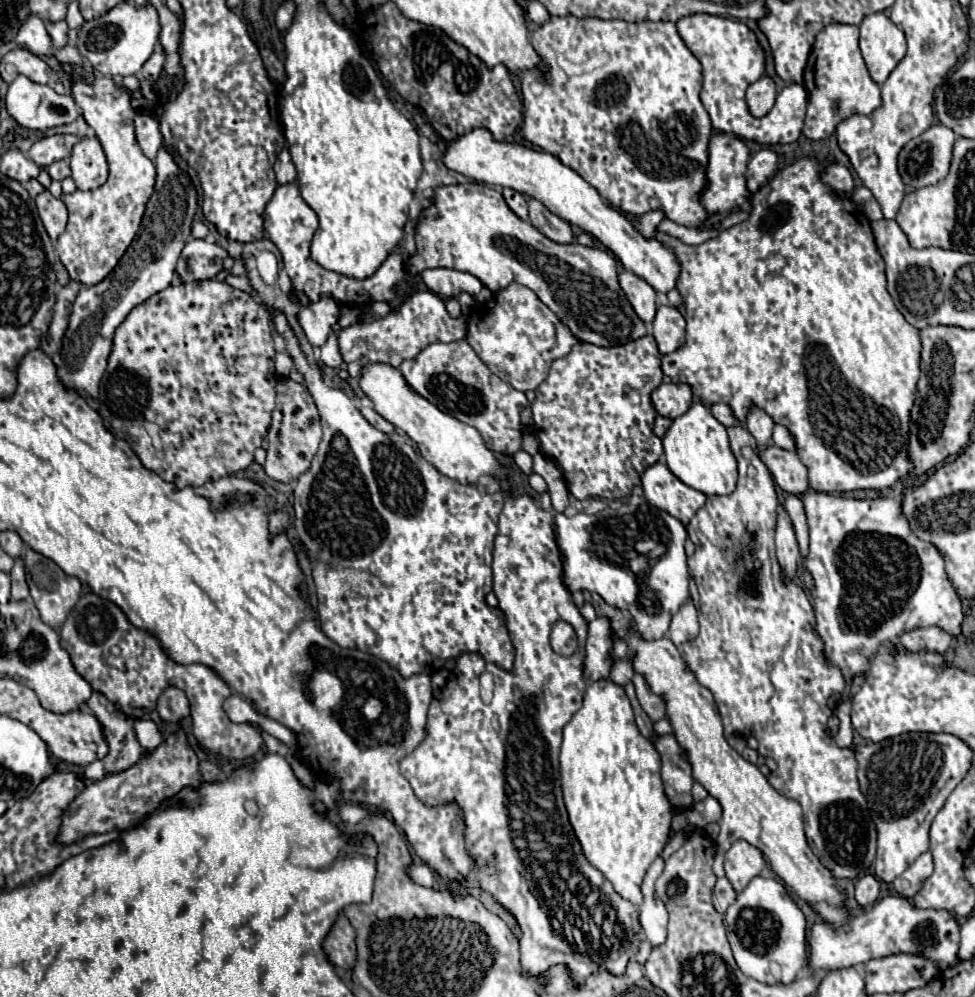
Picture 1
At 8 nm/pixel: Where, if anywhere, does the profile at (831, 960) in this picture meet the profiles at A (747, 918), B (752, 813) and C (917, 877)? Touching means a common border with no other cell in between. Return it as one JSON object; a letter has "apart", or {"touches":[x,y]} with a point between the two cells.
{"A":{"touches":[807,949]},"B":{"touches":[833,925]},"C":{"touches":[904,897]}}

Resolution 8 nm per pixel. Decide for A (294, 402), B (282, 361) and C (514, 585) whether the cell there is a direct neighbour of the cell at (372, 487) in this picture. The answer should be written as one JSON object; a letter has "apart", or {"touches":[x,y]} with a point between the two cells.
{"A":{"touches":[320,425]},"B":{"touches":[291,358]},"C":{"touches":[493,661]}}

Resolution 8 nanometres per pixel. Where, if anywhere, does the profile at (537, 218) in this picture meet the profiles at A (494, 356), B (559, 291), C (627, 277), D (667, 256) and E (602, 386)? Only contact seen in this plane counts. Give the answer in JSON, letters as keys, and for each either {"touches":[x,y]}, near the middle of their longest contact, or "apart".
{"A":"apart","B":{"touches":[546,236]},"C":"apart","D":{"touches":[551,211]},"E":"apart"}

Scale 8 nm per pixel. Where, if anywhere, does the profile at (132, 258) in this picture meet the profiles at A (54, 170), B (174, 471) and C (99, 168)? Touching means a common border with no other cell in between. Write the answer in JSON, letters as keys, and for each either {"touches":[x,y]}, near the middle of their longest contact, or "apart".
{"A":"apart","B":{"touches":[123,321]},"C":"apart"}

